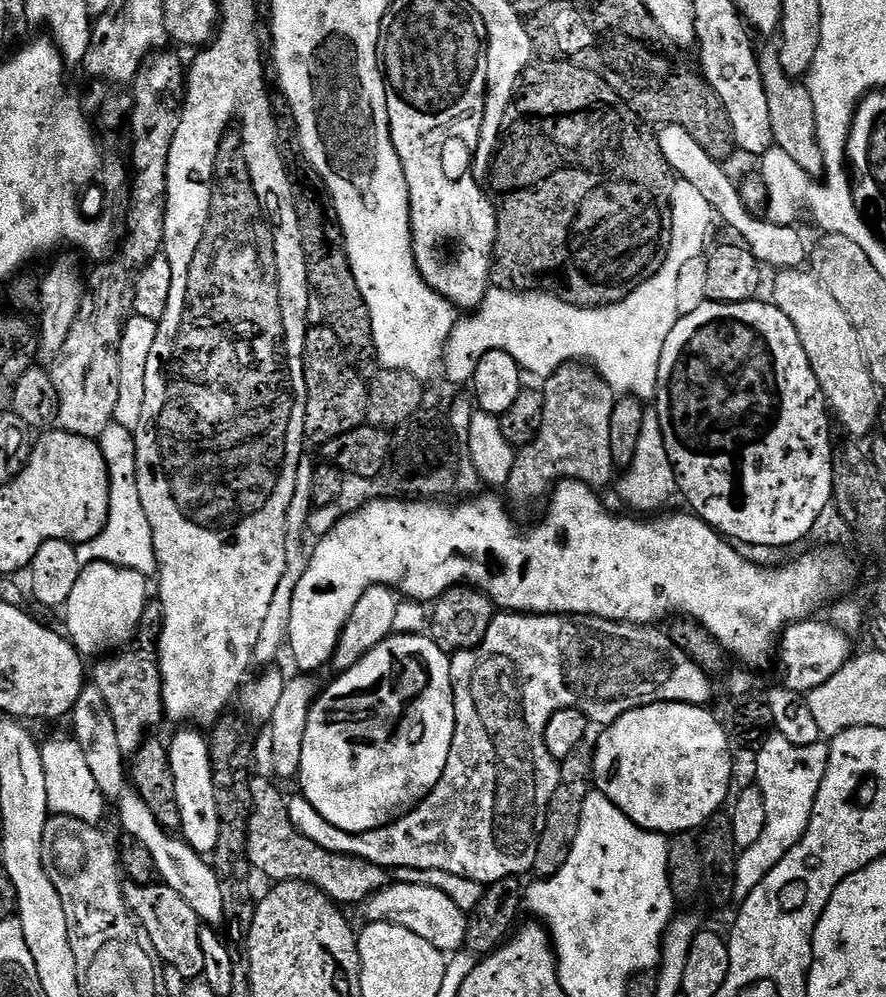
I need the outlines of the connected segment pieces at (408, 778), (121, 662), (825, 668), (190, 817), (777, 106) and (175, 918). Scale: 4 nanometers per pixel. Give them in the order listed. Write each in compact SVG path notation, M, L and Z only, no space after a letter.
M393 634L383 640L370 654L363 656L353 668L345 668L339 673L340 677L317 695L312 704L310 718L306 722L306 738L302 746L302 762L298 773L300 780L299 791L308 799L310 806L318 810L318 814L327 824L332 824L343 832L372 832L375 828L382 828L412 811L421 800L428 797L429 792L446 770L446 762L450 758L450 746L454 742L456 729L456 711L454 710L454 690L452 689L452 662L449 653L442 651L432 641L431 635L397 635Z
M124 650L101 659L94 676L94 683L98 690L102 690L102 698L106 698L110 718L114 718L114 730L118 730L118 746L122 746L125 754L137 752L151 733L148 731L159 720L165 719L164 683L160 677L159 663L151 655L136 650L128 651L132 650Z
M809 618L797 620L789 625L778 640L778 660L780 656L780 668L784 671L783 687L789 692L807 694L814 691L822 682L830 682L842 666L852 659L854 649L850 641L849 633L838 630L827 619Z
M184 726L181 732L176 732L168 744L168 757L170 758L170 770L174 770L174 798L178 802L178 814L180 815L179 835L195 850L199 856L208 858L213 855L218 846L218 830L222 830L220 811L218 810L218 798L214 790L214 774L212 773L212 749L210 740L201 729L195 726Z
M775 47L759 53L760 73L770 102L770 126L774 126L774 145L783 155L789 156L807 176L825 175L823 152L819 148L815 130L814 104L807 87L786 74L780 65L780 54Z
M128 882L124 884L124 900L146 934L150 934L150 942L154 942L154 950L161 961L169 969L172 967L182 979L199 981L204 974L205 959L199 938L201 922L198 914L194 914L184 899L167 886L141 886Z

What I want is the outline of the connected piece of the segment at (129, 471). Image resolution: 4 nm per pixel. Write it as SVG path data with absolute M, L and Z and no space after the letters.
M115 422L110 423L98 437L98 443L108 463L110 510L102 534L98 534L90 542L75 545L77 565L113 564L119 568L128 568L132 572L142 574L145 578L155 577L158 572L156 551L154 550L152 527L146 518L146 510L142 510L142 498L138 494L136 437L133 429Z

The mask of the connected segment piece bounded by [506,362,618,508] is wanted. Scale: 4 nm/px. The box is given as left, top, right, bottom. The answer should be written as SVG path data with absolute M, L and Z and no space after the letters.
M573 362L558 369L554 375L543 381L544 417L542 430L533 444L528 445L517 455L516 464L506 485L507 499L524 508L535 500L543 501L551 493L553 487L562 480L580 480L583 484L590 484L593 488L603 489L603 484L612 480L614 465L610 454L610 418L614 414L614 406L618 402L617 393L612 391L597 373L595 368L583 363Z

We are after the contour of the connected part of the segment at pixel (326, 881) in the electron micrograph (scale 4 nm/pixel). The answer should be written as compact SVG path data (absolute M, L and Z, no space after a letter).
M253 775L250 787L252 814L248 821L248 851L258 857L259 867L265 877L269 876L269 881L301 880L313 884L341 906L358 906L375 892L381 892L388 887L389 869L379 868L376 864L358 860L341 852L331 852L318 846L316 842L310 842L310 838L301 836L290 822L286 796L283 796L266 777Z

